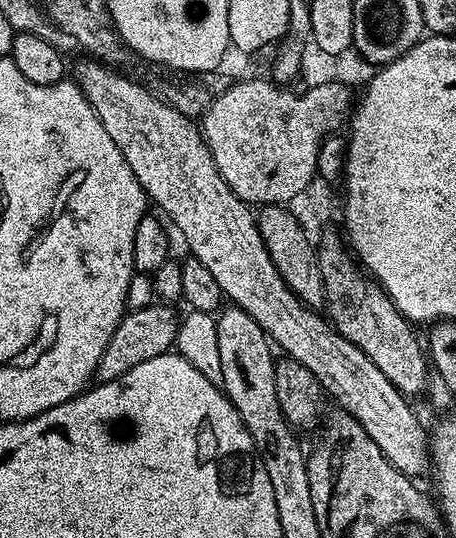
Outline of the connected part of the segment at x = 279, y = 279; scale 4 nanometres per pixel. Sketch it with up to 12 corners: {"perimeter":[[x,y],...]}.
{"perimeter":[[92,57],[75,82],[156,210],[397,471],[431,439],[275,269],[200,126]]}

